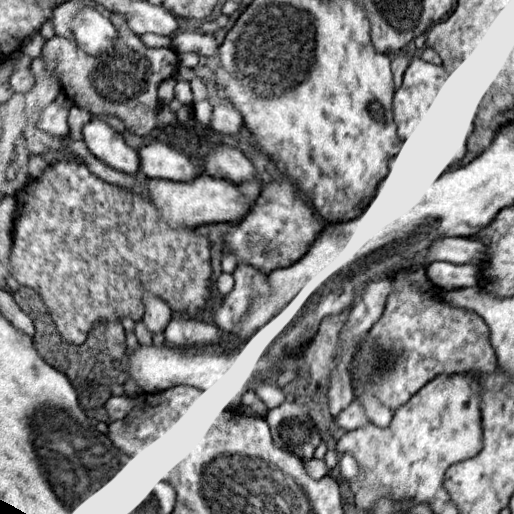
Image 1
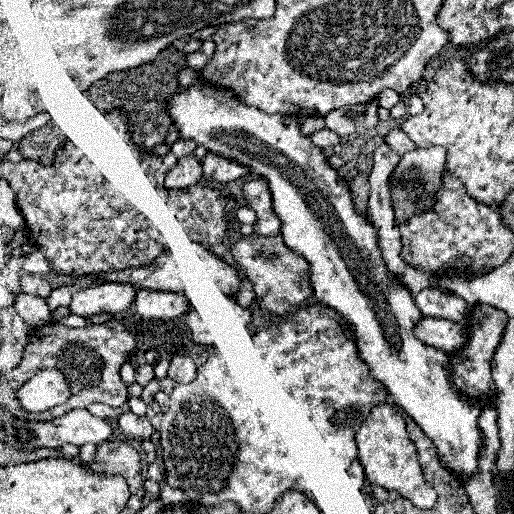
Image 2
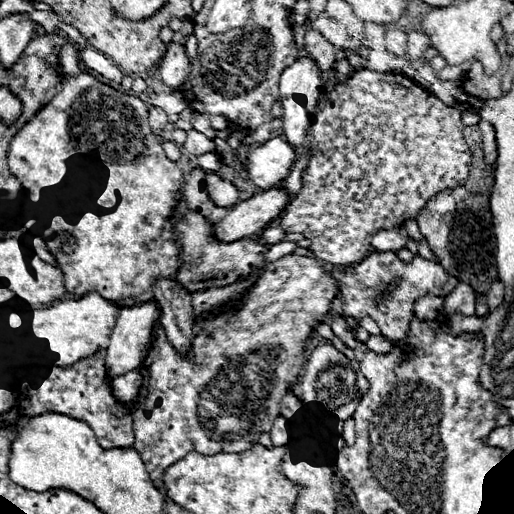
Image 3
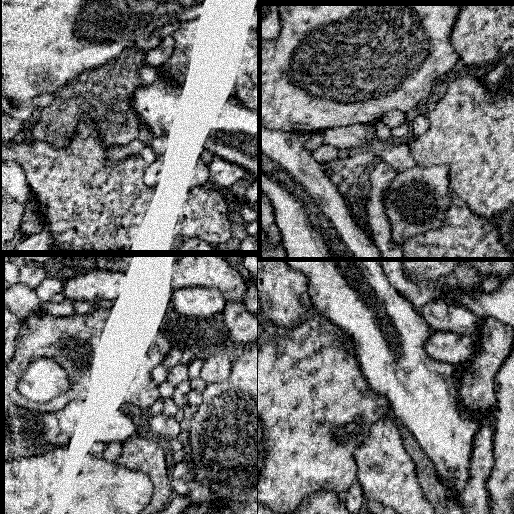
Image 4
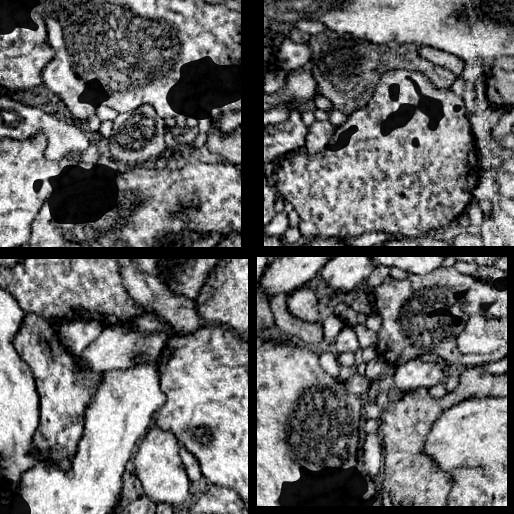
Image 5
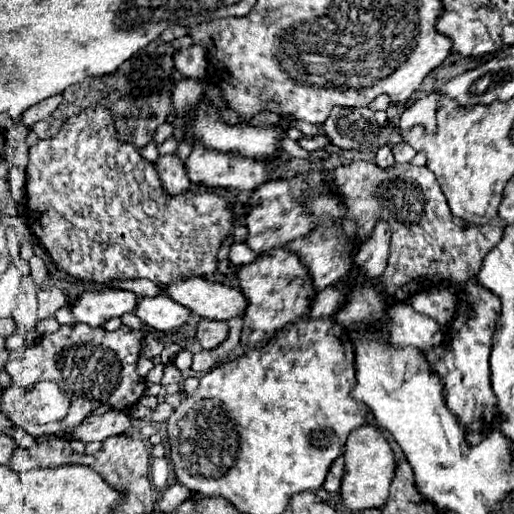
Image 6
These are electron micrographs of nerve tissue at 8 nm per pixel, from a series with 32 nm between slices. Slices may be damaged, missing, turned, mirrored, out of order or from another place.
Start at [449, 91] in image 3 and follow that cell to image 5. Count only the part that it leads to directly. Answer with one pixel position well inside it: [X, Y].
[482, 125]

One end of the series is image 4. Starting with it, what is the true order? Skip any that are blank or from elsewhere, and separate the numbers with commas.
4, 2, 1, 6, 5, 3

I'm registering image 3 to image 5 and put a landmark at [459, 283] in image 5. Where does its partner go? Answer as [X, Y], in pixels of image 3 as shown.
[279, 41]

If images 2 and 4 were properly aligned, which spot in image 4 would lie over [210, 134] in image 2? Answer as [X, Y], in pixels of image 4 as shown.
[216, 137]

